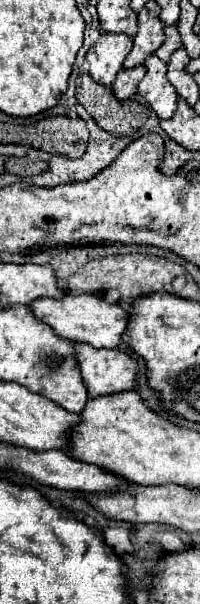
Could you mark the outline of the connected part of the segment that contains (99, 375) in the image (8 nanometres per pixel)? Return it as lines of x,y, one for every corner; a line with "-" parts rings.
90,344
74,346
74,354
84,386
92,398
134,388
138,364
128,354
120,350
94,348

